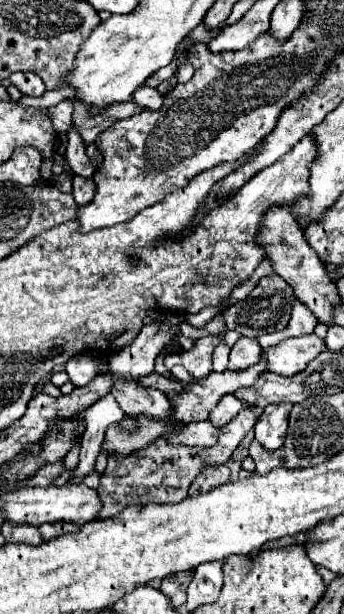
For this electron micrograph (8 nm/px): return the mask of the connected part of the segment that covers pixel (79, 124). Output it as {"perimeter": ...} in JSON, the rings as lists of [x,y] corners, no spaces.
{"perimeter":[[[74,99],[73,102],[73,126],[83,136],[86,146],[94,143],[97,136],[113,125],[115,120],[129,118],[135,112],[143,110],[143,108],[135,106],[133,102],[122,102],[113,104],[113,108],[107,108],[99,114],[91,114],[91,110],[81,101]]]}

